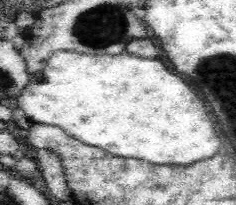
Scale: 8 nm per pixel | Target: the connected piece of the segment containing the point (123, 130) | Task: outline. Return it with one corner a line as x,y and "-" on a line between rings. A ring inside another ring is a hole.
59,49
59,51
55,51
47,57
45,65
43,65
39,71
28,75
27,83
25,83
24,87
21,87
19,93
17,93
17,105
25,112
25,116
27,116
31,123
34,122
59,127
70,137
80,141
81,144
103,149
116,157
134,158
162,165
189,165
189,163
195,163
195,161
199,161
199,159
207,159
207,157
215,155
217,149
219,149
219,137
217,137
217,131
215,131
215,121
213,121
213,117
209,115
205,103
197,99
195,91
189,87
177,72
175,74
175,72
172,73
169,71
163,64
163,60
163,58
139,57
128,51
120,53
119,55
99,55

